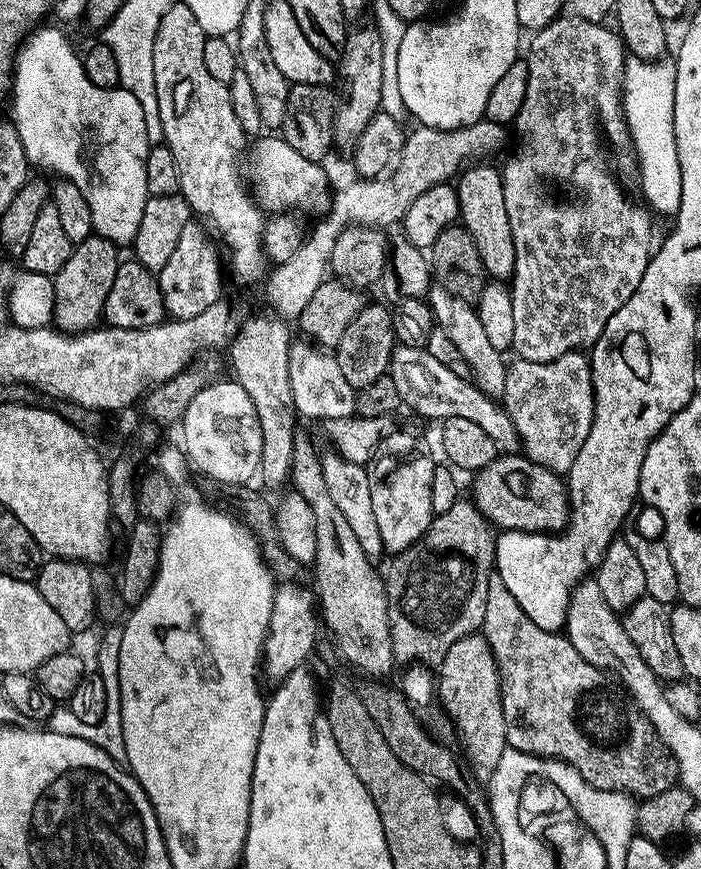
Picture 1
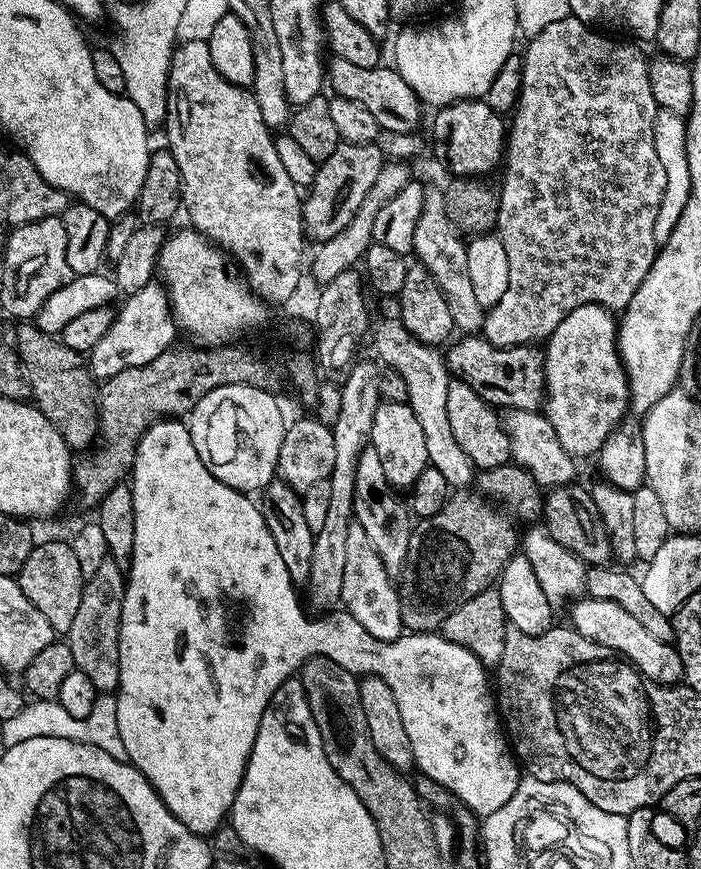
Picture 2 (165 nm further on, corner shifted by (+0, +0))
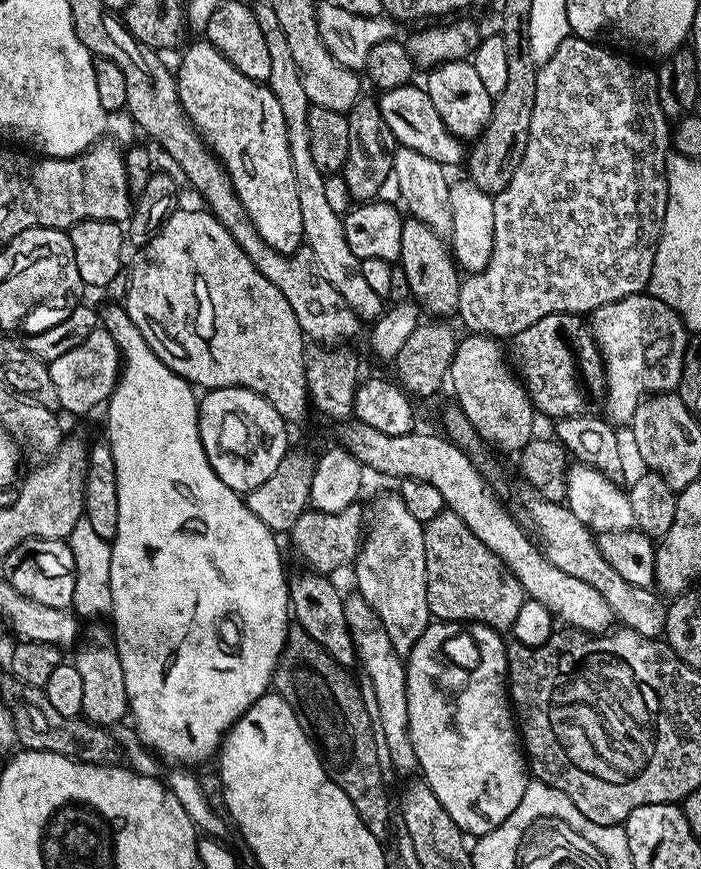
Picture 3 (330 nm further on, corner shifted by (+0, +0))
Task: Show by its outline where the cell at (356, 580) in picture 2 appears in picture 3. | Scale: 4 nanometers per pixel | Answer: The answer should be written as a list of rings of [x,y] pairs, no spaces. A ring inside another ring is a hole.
[[[358,594],[344,596],[346,622],[350,634],[354,638],[354,646],[359,667],[370,674],[370,682],[374,685],[374,695],[378,698],[378,730],[386,734],[386,746],[390,750],[390,762],[398,773],[417,771],[414,742],[410,742],[408,729],[408,699],[406,698],[405,661],[394,650],[390,642],[390,634],[382,626],[378,614]]]

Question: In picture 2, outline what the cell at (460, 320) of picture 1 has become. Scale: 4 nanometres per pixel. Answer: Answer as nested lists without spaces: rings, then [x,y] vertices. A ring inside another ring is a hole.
[[[427,187],[424,191],[422,217],[414,230],[413,253],[430,270],[450,309],[453,327],[465,335],[475,335],[484,326],[485,309],[478,304],[468,271],[467,243],[446,214],[443,189]]]

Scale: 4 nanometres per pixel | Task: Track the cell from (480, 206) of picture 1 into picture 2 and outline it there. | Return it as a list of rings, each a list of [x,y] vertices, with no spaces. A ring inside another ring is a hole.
[[[487,99],[457,100],[454,104],[443,105],[432,120],[430,152],[452,171],[453,177],[487,177],[501,167],[506,155],[506,120],[495,112]]]

